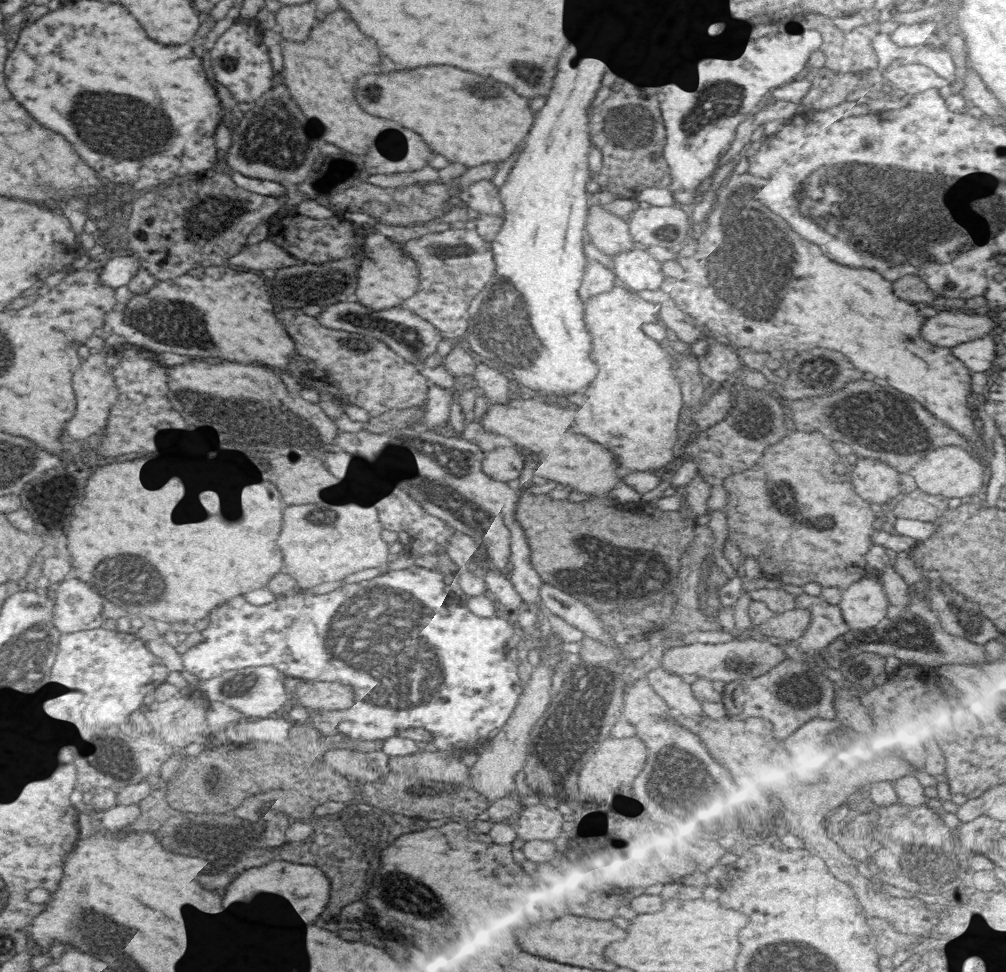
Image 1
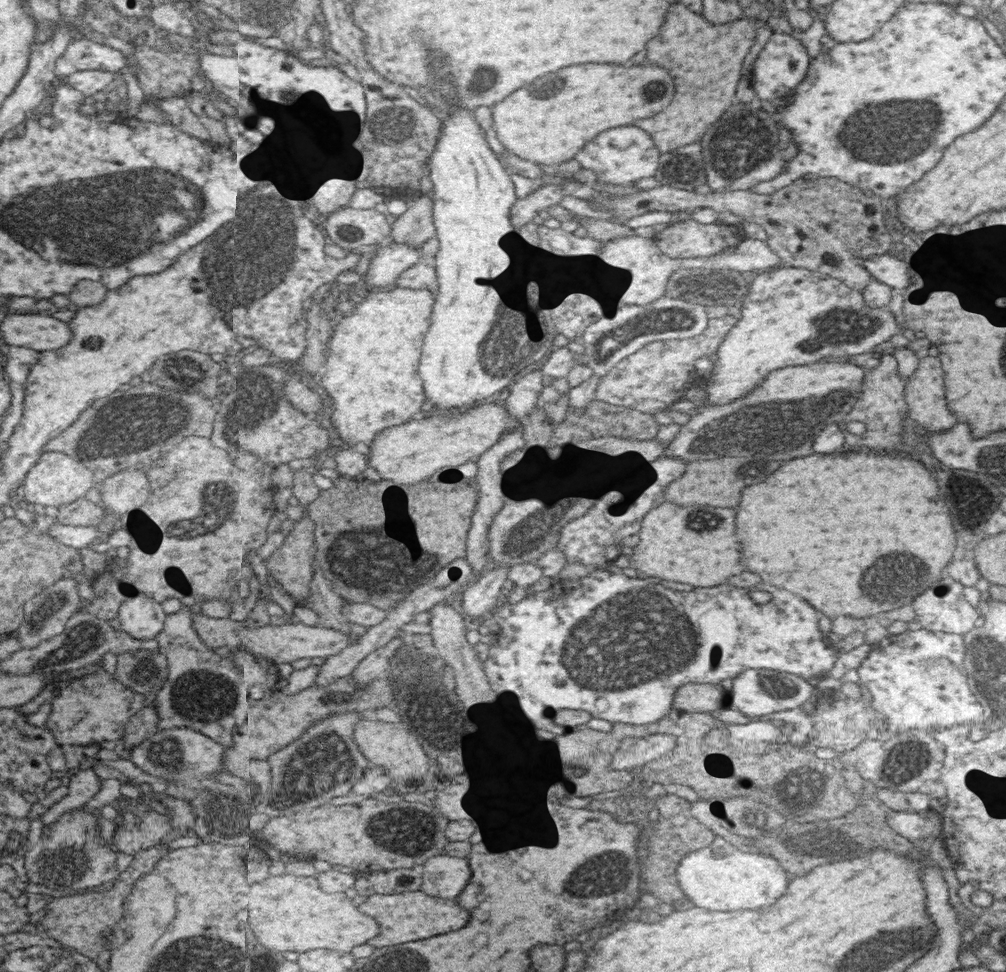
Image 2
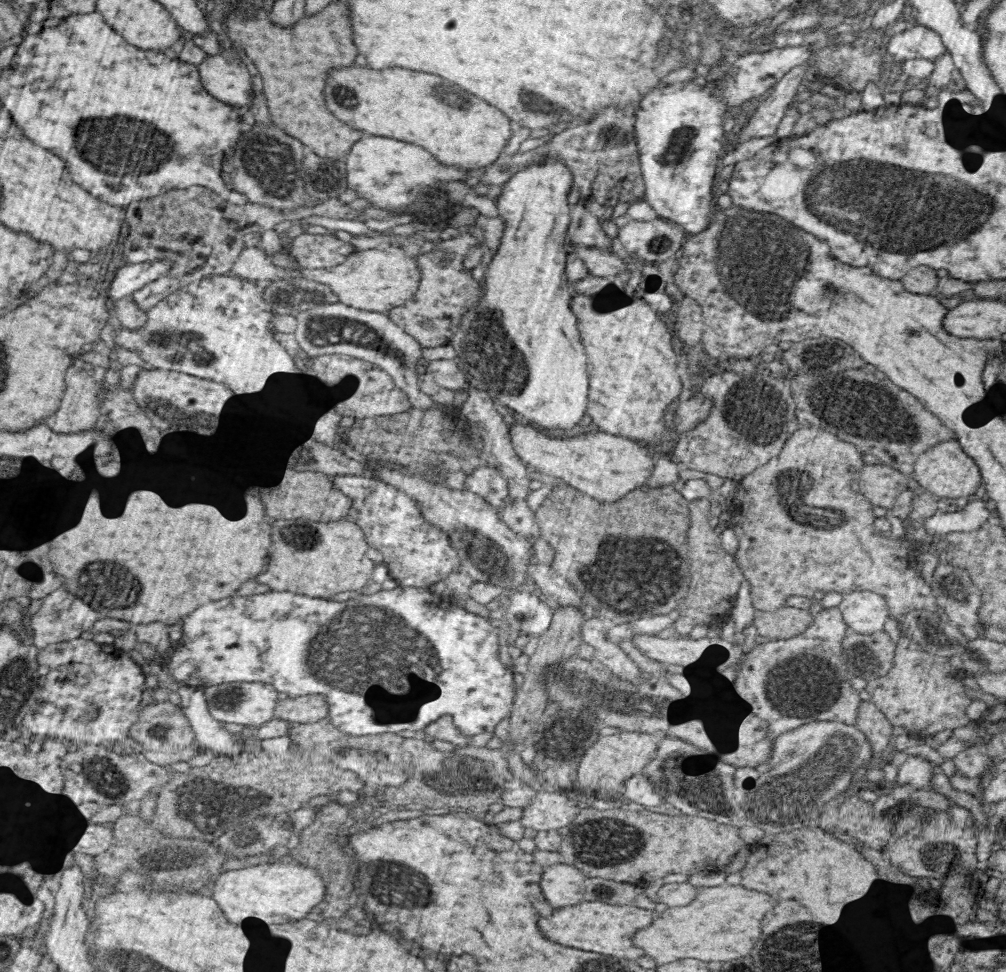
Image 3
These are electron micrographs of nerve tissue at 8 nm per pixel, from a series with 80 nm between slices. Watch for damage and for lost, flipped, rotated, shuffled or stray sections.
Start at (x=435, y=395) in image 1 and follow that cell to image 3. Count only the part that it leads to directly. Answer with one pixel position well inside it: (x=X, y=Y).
(x=334, y=329)

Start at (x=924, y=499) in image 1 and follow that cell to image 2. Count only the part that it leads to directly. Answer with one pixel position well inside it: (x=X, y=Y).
(x=84, y=513)

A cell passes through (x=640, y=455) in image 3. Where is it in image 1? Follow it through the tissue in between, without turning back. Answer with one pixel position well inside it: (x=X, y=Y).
(x=566, y=457)

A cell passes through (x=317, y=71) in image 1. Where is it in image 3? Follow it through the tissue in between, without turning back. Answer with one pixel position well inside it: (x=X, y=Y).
(x=293, y=61)

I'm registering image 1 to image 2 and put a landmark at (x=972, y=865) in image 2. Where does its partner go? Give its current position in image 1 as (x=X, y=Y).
(x=48, y=863)

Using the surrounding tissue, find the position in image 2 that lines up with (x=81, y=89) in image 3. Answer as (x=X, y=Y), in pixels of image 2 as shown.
(x=924, y=78)

